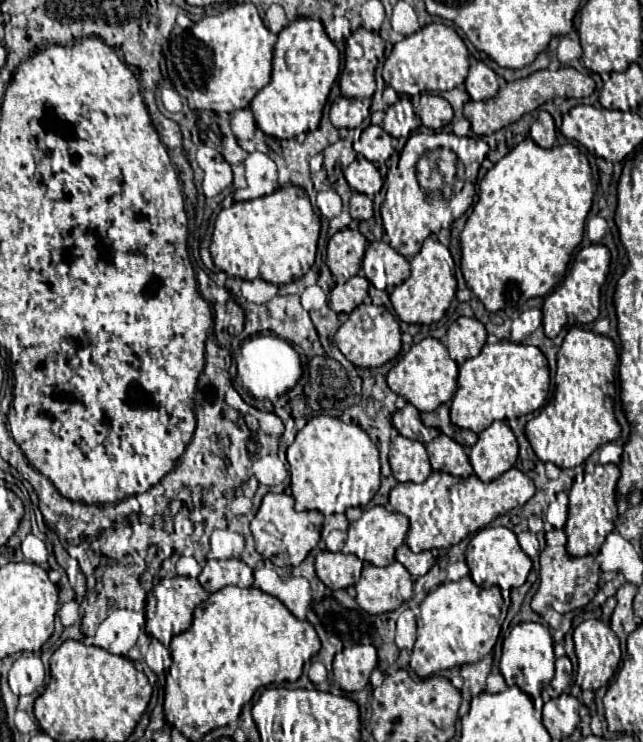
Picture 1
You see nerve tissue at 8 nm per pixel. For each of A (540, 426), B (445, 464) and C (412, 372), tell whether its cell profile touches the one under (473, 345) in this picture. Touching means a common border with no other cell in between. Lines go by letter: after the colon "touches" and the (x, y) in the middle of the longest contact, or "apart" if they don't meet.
A: apart
B: apart
C: touches (449, 354)

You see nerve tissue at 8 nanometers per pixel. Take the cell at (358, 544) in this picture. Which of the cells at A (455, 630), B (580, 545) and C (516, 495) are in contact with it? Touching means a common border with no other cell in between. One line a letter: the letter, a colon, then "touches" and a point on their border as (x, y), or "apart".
A: apart
B: apart
C: touches (405, 517)

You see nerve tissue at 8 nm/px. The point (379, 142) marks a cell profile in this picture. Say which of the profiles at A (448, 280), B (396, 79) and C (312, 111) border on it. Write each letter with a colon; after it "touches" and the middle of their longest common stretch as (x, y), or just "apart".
A: apart
B: apart
C: apart

